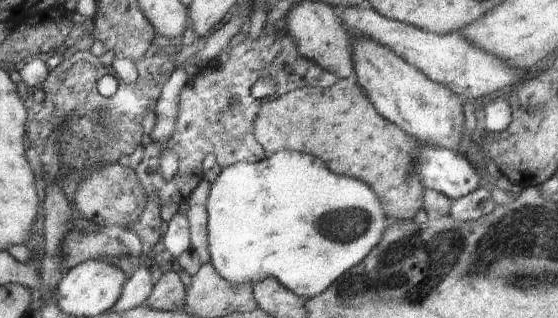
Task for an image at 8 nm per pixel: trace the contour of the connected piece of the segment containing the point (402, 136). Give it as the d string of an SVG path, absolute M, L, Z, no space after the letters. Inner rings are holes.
M348 78L340 80L334 86L320 88L320 87L311 87L304 86L299 89L295 89L296 92L288 91L286 94L279 95L275 97L274 100L269 100L264 103L263 107L259 108L258 118L255 119L255 137L256 140L260 143L263 149L266 150L266 156L272 156L275 152L278 151L294 151L300 150L304 154L312 154L312 156L320 156L320 160L324 160L324 164L328 164L328 168L336 168L336 172L340 174L346 174L346 176L352 176L352 178L358 178L370 185L375 192L380 197L382 201L383 208L387 212L387 216L393 220L403 220L404 218L414 218L416 212L422 208L422 186L420 186L420 179L418 176L418 166L416 166L416 154L418 154L418 148L423 146L420 140L416 140L415 136L408 136L407 132L404 132L399 125L394 126L392 121L389 121L387 118L380 116L379 111L374 110L374 106L368 102L368 98L364 96L364 90L360 90L361 86L355 78Z

